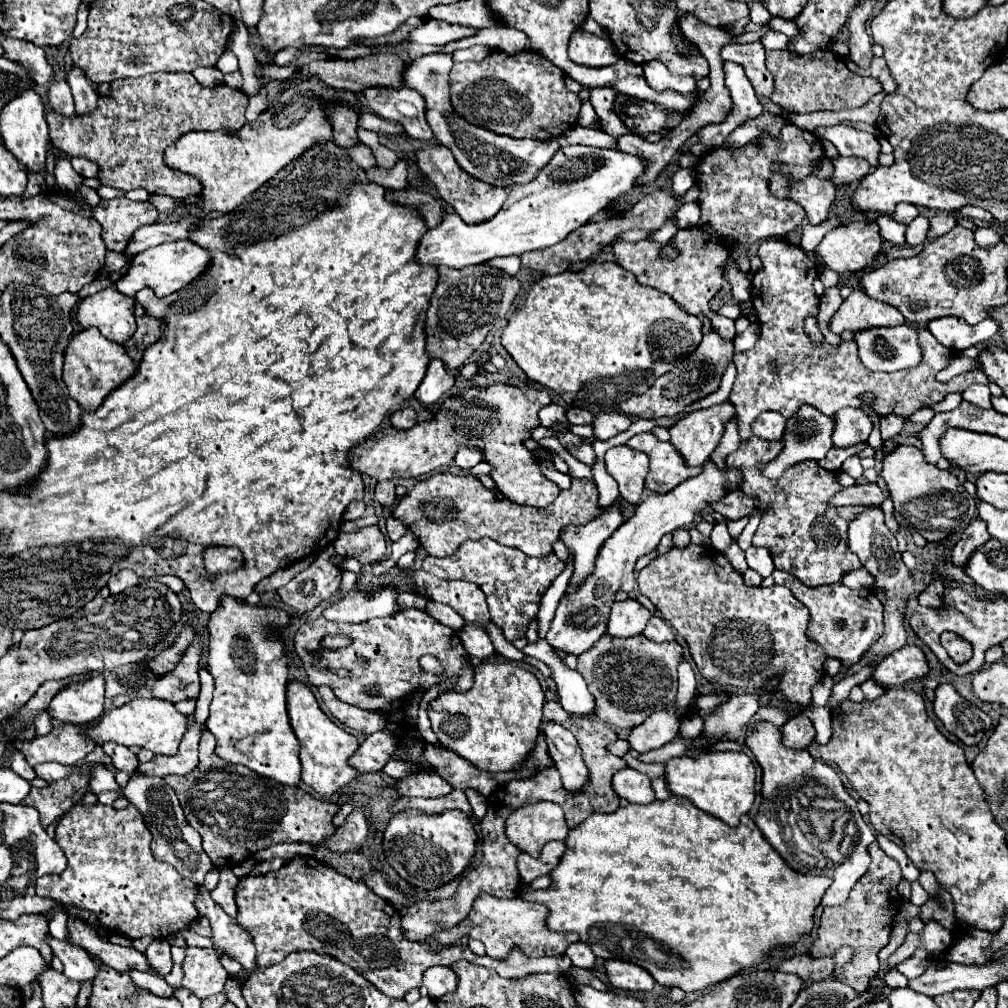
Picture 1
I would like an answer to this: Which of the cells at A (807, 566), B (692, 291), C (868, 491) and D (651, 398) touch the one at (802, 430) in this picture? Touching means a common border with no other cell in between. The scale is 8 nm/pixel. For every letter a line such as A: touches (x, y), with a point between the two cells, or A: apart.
A: touches (786, 470)
B: apart
C: apart
D: apart

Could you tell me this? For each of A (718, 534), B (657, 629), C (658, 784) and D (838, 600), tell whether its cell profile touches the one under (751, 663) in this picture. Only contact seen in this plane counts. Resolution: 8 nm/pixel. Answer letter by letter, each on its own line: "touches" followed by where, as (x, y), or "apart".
A: touches (716, 549)
B: touches (667, 622)
C: apart
D: touches (809, 616)

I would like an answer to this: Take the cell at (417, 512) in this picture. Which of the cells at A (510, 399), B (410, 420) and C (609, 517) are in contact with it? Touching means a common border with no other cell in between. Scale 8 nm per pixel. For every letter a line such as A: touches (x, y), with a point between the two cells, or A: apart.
A: touches (529, 505)
B: apart
C: touches (581, 524)

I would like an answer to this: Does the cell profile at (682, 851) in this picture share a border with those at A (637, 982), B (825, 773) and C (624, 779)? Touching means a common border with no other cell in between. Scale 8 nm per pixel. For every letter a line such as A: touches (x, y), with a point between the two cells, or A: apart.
A: touches (634, 963)
B: touches (789, 865)
C: touches (643, 804)

